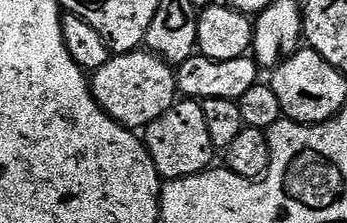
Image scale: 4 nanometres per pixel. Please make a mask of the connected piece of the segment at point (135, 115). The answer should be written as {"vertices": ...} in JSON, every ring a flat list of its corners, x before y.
{"vertices":[[140,48,129,54,117,54,107,61,99,70,90,75,89,85,91,95,96,104,105,111,114,122,128,128,146,128,157,116,161,116,177,101,177,74,176,71,163,58]]}

